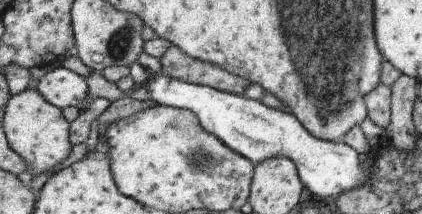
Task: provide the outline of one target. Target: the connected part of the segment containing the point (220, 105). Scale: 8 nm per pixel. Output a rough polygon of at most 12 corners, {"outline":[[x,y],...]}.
{"outline":[[135,62],[129,78],[253,164],[295,165],[312,196],[370,175],[345,142],[318,139],[289,112]]}

